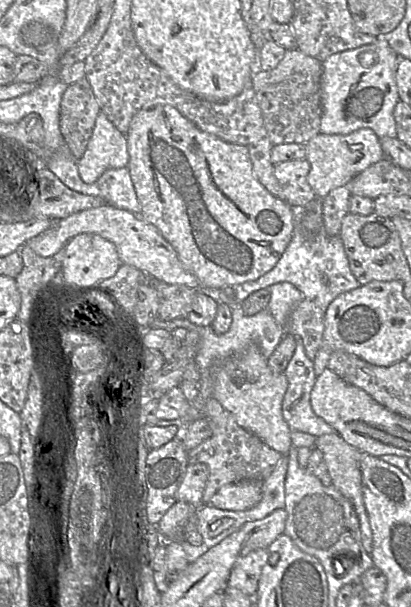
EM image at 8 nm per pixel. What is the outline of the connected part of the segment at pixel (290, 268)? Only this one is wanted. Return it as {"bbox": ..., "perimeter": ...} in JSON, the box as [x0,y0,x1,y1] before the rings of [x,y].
{"bbox":[196,209,361,312],"perimeter":[[[305,209],[296,210],[296,225],[292,238],[273,269],[255,281],[226,288],[199,286],[196,293],[211,297],[218,305],[227,304],[230,306],[234,300],[242,302],[256,291],[266,289],[277,283],[286,282],[294,285],[305,298],[314,302],[325,312],[330,303],[339,295],[359,288],[361,285],[351,273],[348,258],[340,238],[328,236],[323,231],[315,235],[306,234],[301,222],[304,211]]]}

